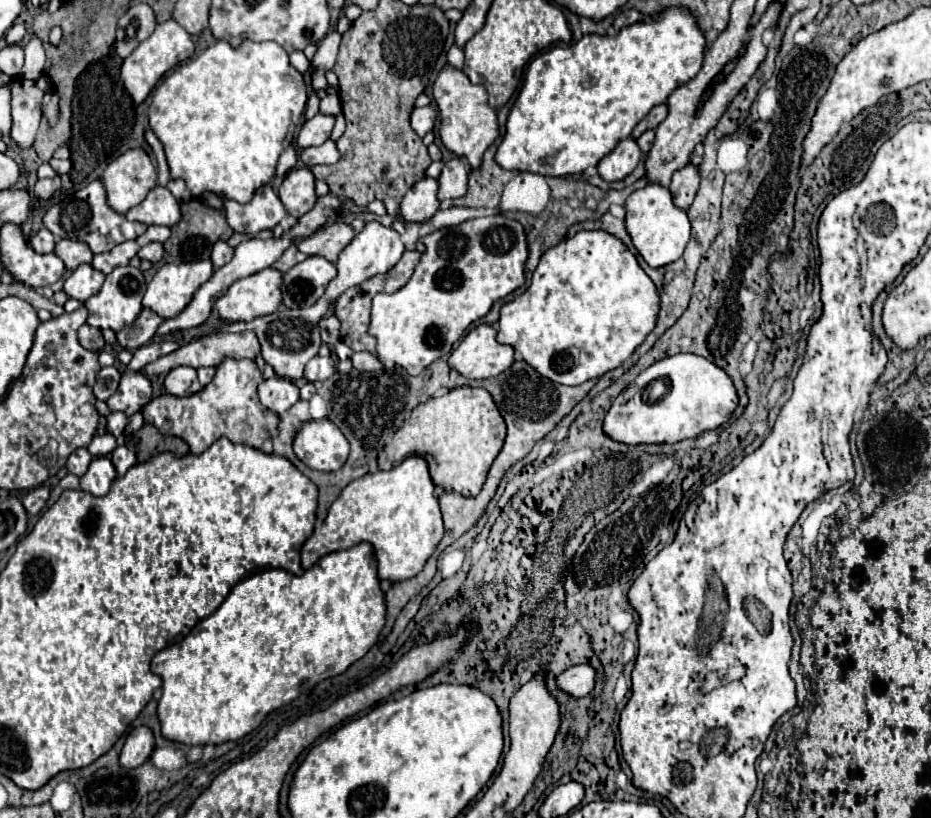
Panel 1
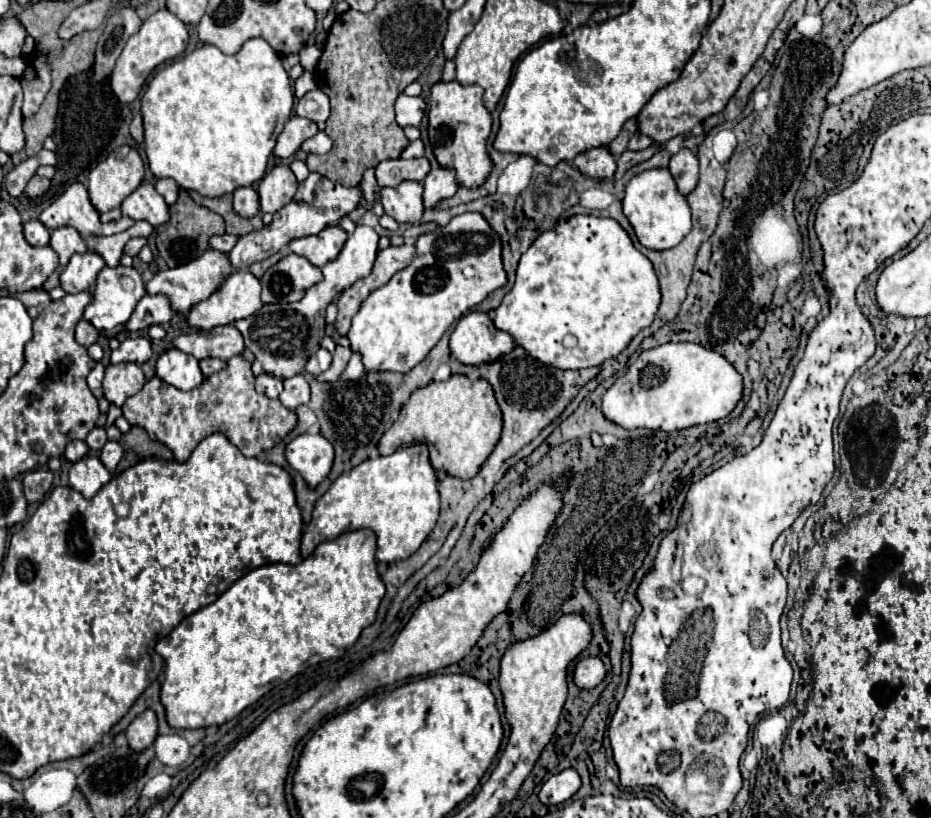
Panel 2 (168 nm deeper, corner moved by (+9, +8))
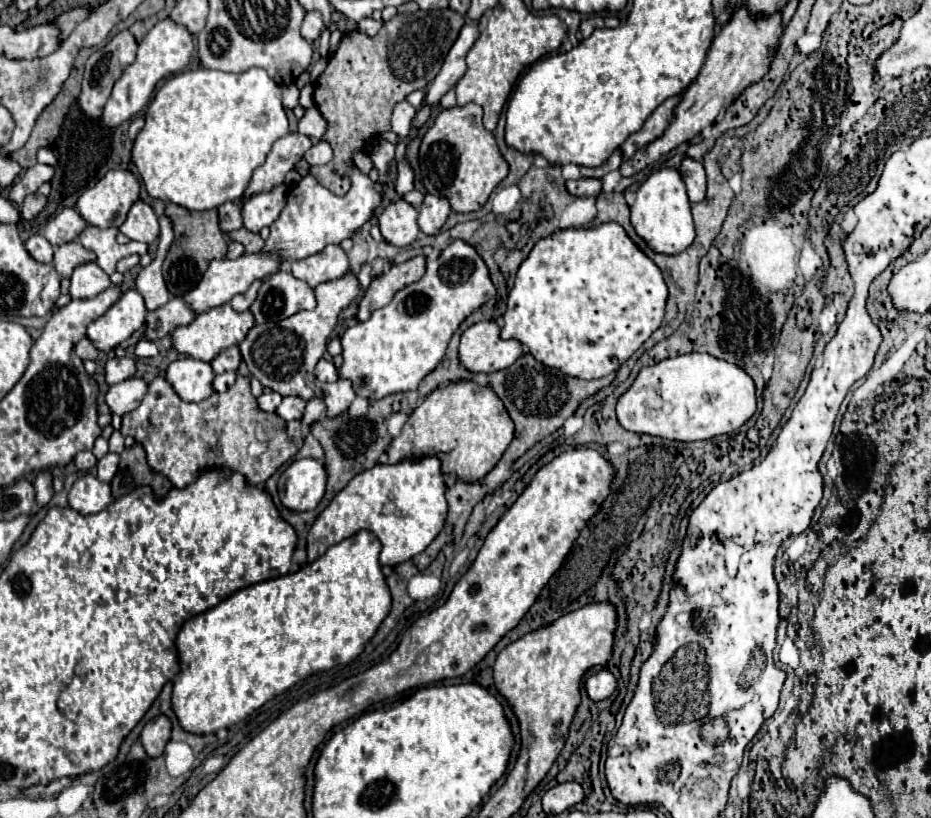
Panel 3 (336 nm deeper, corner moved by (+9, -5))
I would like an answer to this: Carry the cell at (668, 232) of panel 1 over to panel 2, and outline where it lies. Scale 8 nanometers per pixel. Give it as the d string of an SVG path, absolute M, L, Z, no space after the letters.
M667 167L649 169L635 175L625 189L623 213L631 221L635 235L647 249L671 249L681 243L681 239L691 231L691 209L685 195L679 193L677 183Z

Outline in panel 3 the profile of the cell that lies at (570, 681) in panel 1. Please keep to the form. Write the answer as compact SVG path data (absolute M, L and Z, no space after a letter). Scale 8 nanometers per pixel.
M601 670L593 676L589 676L587 682L585 682L585 690L587 690L589 698L595 700L595 702L605 700L607 696L611 696L615 688L617 688L617 680L609 670Z

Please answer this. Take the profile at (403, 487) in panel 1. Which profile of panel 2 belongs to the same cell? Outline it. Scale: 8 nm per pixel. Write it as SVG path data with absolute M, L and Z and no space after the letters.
M415 443L415 445L409 445L409 447L395 451L393 455L367 459L361 465L357 465L351 471L337 477L333 481L333 485L327 489L327 493L323 497L319 497L315 503L313 519L307 525L307 531L305 531L303 541L301 541L301 557L303 559L309 557L319 543L335 539L341 533L369 527L377 535L377 561L387 561L387 563L401 561L401 559L411 557L421 547L421 543L427 539L427 535L435 527L437 517L439 517L437 475L435 475L435 469L431 467L427 445Z

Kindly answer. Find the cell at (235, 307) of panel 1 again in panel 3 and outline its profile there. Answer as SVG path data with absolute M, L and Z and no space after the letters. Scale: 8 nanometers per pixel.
M223 304L223 306L217 306L205 314L197 314L195 320L189 324L189 326L181 326L173 332L173 346L177 348L177 352L181 354L187 354L191 358L197 358L197 360L203 360L203 362L209 362L213 360L221 350L233 346L233 344L239 344L247 332L255 326L255 318L253 314L247 310L247 312L237 312L231 308L231 304Z

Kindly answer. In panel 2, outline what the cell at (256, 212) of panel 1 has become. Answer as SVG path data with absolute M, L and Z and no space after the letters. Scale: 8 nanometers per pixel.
M241 187L233 191L233 209L241 217L253 217L259 213L259 197L253 187Z

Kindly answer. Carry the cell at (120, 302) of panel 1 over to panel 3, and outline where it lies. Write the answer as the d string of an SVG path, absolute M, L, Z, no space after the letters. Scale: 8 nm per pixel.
M125 288L119 300L103 316L89 324L87 338L97 350L109 352L143 326L145 314L147 308L143 296L133 288Z

